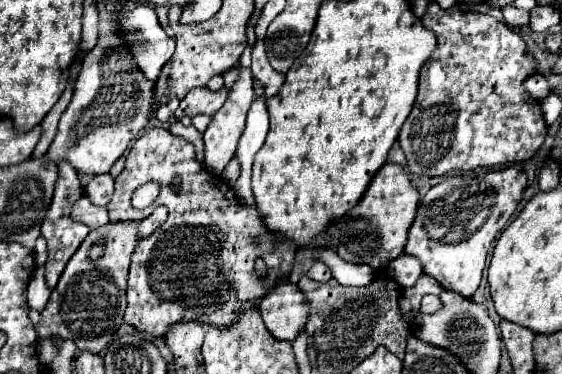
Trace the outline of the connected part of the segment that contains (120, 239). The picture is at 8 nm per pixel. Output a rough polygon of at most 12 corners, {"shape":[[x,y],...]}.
{"shape":[[166,221],[90,231],[38,337],[100,353],[124,319],[130,255]]}

